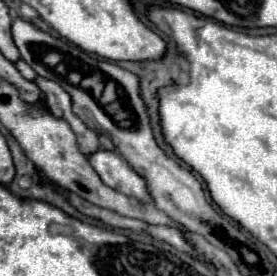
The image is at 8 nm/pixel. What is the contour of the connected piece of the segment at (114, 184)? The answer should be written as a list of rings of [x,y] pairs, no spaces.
[[[97,150],[87,156],[89,164],[93,170],[99,174],[99,178],[113,190],[125,194],[125,196],[135,196],[143,202],[151,202],[149,192],[145,190],[145,180],[133,170],[129,170],[127,162],[113,150]]]

